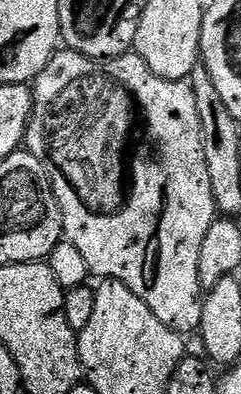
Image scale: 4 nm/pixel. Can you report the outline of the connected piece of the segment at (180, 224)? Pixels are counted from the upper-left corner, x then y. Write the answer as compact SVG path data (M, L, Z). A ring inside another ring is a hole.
M62 49L50 58L46 68L32 80L32 90L34 111L30 114L30 124L26 126L24 147L33 155L45 157L52 167L54 162L54 167L58 170L54 171L53 167L49 176L52 189L56 193L56 201L60 205L65 242L76 245L76 250L82 254L84 261L88 261L91 276L99 280L115 279L128 285L128 289L132 289L132 293L136 293L136 297L140 297L140 301L144 301L144 305L148 305L148 309L152 309L152 313L156 313L156 317L160 317L164 325L168 325L183 337L193 336L202 320L204 298L200 285L200 245L204 245L204 236L216 218L216 208L212 197L212 184L208 182L208 161L204 161L200 113L196 113L196 97L189 82L156 77L156 73L152 73L152 69L144 65L137 53L127 53L118 59L102 62L81 55L78 51Z

